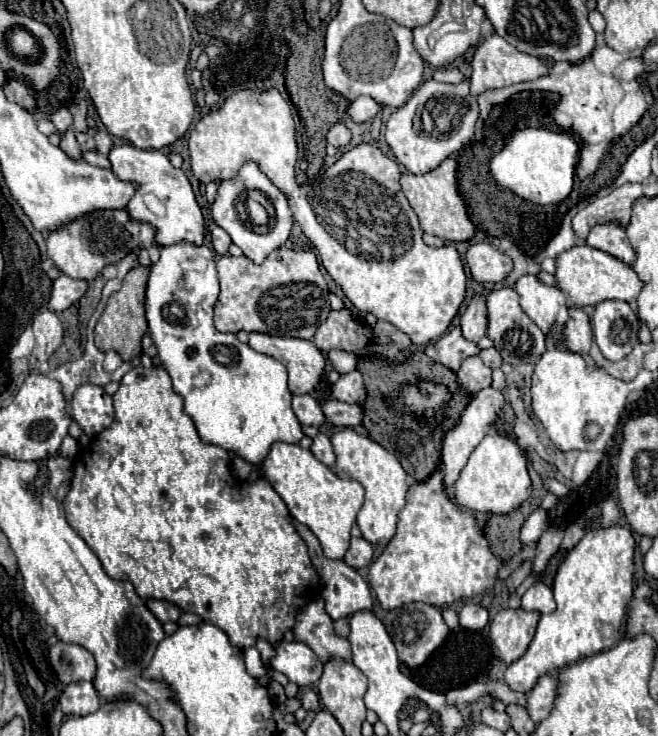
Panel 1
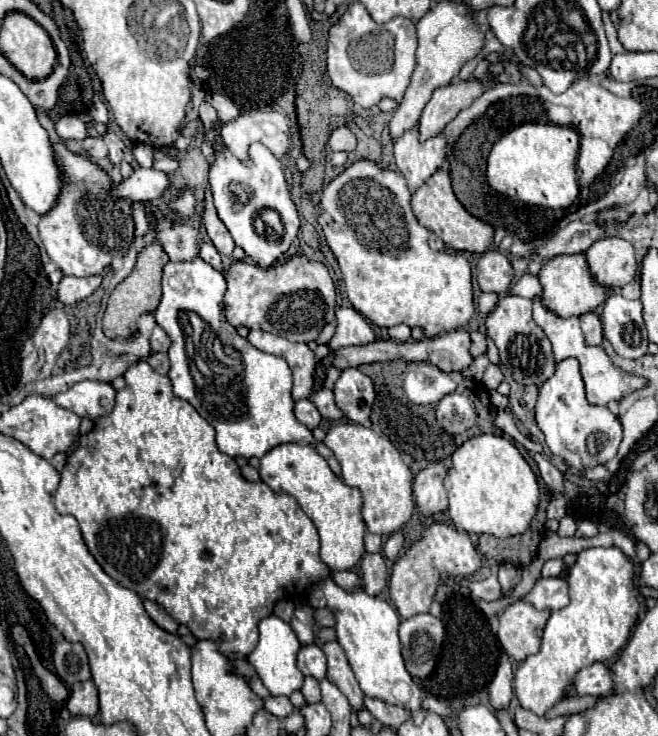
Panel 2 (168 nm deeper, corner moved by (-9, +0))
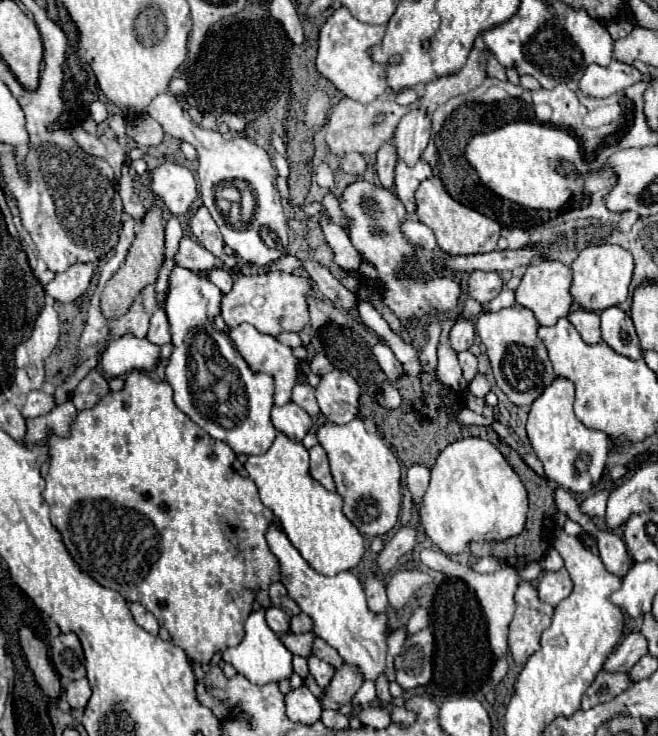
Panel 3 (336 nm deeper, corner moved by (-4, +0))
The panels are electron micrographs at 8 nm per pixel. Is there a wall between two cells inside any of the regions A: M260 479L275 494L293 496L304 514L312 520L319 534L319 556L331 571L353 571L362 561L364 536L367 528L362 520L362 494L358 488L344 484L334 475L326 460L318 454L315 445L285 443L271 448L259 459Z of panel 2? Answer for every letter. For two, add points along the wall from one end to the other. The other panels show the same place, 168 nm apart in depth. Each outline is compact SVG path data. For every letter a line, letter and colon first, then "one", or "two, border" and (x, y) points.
A: one

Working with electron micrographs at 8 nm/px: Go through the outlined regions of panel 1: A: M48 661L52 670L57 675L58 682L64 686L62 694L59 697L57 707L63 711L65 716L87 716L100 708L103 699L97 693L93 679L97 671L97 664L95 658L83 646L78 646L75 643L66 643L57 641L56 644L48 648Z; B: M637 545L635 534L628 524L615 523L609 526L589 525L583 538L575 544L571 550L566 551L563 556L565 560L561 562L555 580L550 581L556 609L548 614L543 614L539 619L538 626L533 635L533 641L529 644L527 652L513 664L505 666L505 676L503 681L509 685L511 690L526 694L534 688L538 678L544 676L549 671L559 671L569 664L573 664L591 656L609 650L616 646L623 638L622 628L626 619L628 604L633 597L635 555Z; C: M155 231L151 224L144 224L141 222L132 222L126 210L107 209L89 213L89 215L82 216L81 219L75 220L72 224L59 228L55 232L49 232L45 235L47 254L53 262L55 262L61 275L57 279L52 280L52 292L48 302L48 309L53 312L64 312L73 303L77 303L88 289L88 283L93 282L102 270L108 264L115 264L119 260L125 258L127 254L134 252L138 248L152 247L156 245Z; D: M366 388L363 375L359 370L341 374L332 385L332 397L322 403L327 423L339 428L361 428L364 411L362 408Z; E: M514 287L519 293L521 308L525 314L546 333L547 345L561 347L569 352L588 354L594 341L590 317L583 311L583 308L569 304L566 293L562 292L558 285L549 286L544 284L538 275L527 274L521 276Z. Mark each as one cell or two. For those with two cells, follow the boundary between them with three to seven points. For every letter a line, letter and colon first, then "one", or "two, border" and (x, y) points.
A: two, border (92, 681), (72, 681), (64, 687)
B: one
C: two, border (61, 273), (75, 279), (84, 279), (87, 283)
D: two, border (332, 396), (349, 403), (361, 402)
E: two, border (569, 304), (567, 307), (568, 317), (561, 324), (553, 323), (547, 329), (547, 332)

